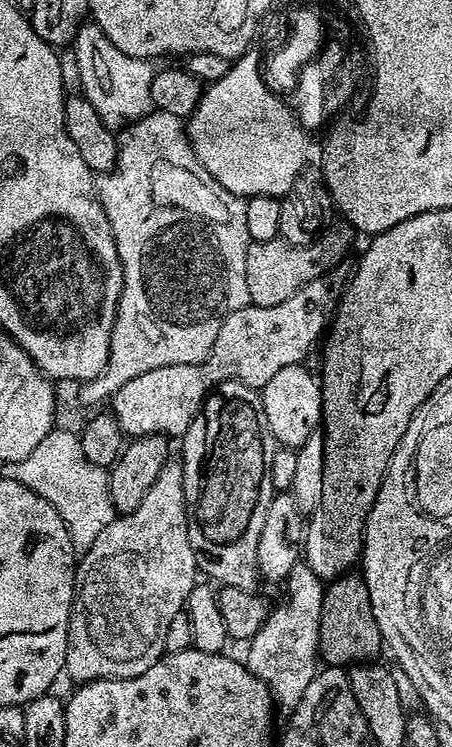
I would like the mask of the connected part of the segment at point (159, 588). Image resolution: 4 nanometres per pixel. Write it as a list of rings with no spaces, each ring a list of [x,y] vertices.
[[[169,459],[162,466],[154,486],[146,490],[142,506],[133,512],[117,515],[110,526],[94,538],[94,546],[79,557],[76,587],[72,589],[72,613],[68,619],[68,649],[64,659],[64,672],[75,682],[134,678],[150,670],[150,666],[165,655],[166,626],[170,626],[170,618],[185,607],[189,594],[198,583],[196,551],[190,546],[188,537],[183,469],[179,459]]]

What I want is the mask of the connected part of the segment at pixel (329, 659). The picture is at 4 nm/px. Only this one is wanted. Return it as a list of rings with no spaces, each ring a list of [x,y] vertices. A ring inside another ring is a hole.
[[[345,574],[331,581],[324,590],[319,655],[328,666],[352,666],[357,662],[368,662],[382,648],[380,631],[374,622],[374,610],[370,606],[370,590],[366,590],[363,575],[352,575]]]

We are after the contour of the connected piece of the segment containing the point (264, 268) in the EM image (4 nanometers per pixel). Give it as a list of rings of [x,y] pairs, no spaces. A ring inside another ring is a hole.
[[[347,222],[329,223],[328,227],[309,244],[287,244],[282,239],[250,243],[246,250],[246,290],[250,290],[251,303],[258,306],[276,306],[290,298],[306,282],[314,282],[322,274],[332,271],[352,244],[354,229]]]

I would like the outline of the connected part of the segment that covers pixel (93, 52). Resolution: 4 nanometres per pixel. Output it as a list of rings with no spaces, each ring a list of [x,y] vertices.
[[[94,22],[81,24],[76,32],[76,38],[70,45],[70,51],[78,62],[79,91],[94,106],[94,111],[106,126],[113,130],[130,127],[142,117],[153,112],[150,98],[150,82],[154,64],[152,60],[134,58],[130,54],[122,54],[106,34]]]

